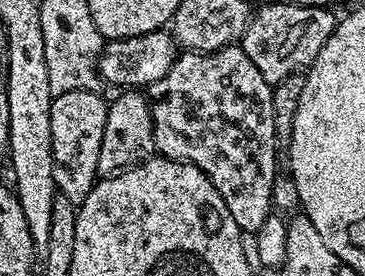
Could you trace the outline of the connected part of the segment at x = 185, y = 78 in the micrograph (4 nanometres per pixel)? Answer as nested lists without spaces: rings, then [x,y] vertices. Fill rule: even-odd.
[[[238,44],[227,45],[223,49],[218,49],[216,53],[180,52],[176,56],[173,67],[165,75],[165,79],[157,79],[157,83],[149,86],[151,114],[155,120],[156,150],[162,156],[173,159],[174,161],[187,161],[191,165],[197,166],[210,179],[213,187],[217,187],[221,199],[225,199],[225,207],[229,207],[229,215],[233,215],[233,219],[237,223],[239,230],[247,235],[254,235],[261,227],[261,223],[265,223],[265,219],[272,216],[273,213],[271,196],[273,195],[273,179],[277,172],[277,166],[275,166],[275,145],[277,146],[277,138],[275,136],[275,124],[273,123],[272,88],[273,86],[261,75],[261,71],[257,71],[257,67],[253,67],[253,59],[249,59],[249,55],[245,55],[245,51]]]

